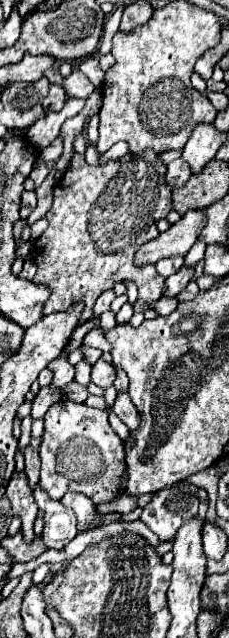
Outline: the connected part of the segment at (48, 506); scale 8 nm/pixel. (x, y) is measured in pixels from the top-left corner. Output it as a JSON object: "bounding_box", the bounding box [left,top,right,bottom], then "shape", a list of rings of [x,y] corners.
{"bounding_box":[33,485,78,551],"shape":[[[35,485],[33,495],[39,509],[43,509],[44,512],[43,543],[49,549],[61,551],[78,534],[75,514],[71,509],[63,506],[59,500],[47,497],[45,491],[39,489],[39,485]]]}

